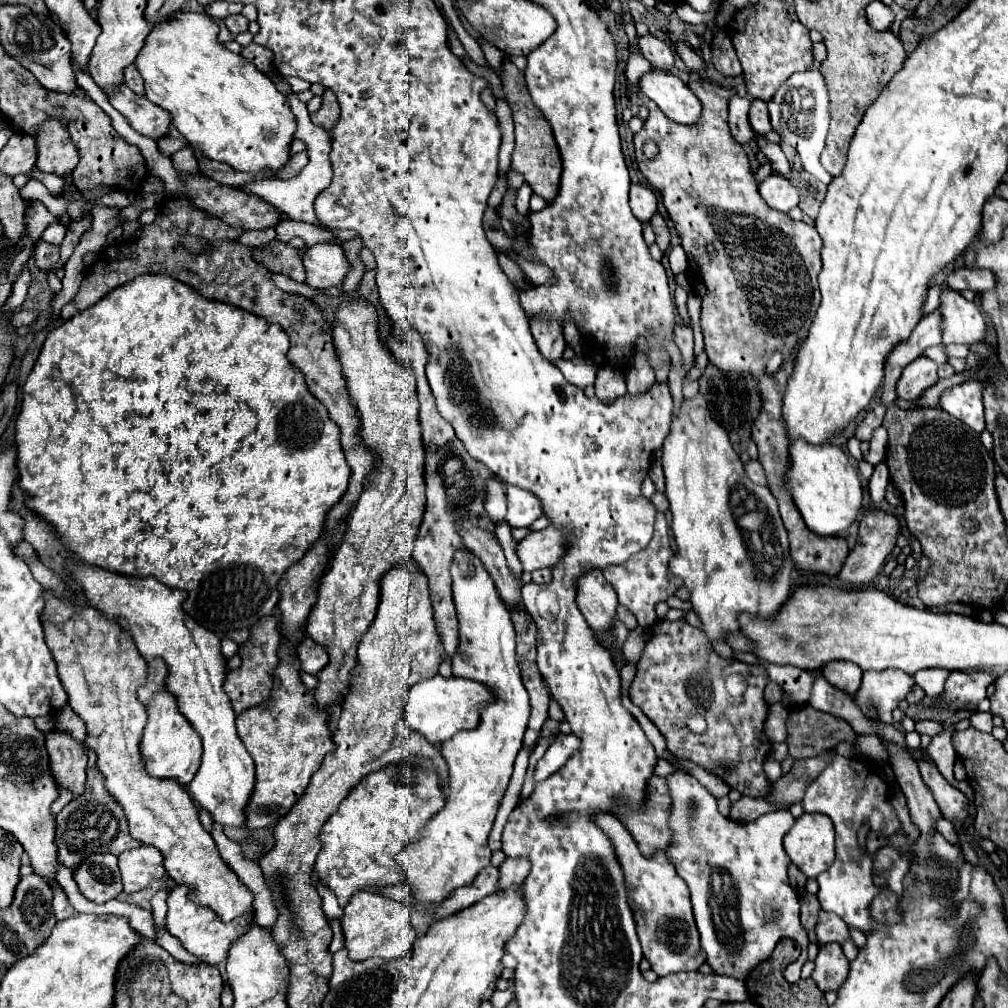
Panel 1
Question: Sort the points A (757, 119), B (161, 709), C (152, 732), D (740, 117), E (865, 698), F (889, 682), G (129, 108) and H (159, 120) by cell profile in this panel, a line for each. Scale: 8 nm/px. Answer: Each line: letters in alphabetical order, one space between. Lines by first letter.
A
B C
D
E F
G H

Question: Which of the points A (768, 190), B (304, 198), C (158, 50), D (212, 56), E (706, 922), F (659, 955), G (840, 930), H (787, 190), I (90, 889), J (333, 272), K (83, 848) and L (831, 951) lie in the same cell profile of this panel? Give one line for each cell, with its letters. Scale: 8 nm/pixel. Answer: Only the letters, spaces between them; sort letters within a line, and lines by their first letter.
A H
B
C D
E
F
G
I
J
K
L

